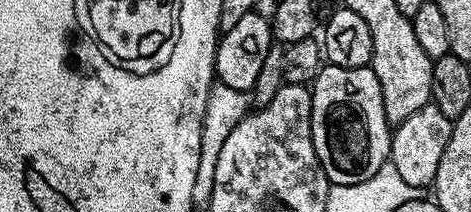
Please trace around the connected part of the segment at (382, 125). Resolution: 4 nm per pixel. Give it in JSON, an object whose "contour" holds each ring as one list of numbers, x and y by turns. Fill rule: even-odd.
{"contour":[[322,65,311,83,311,136,319,164,334,186,359,184,389,158,391,127,383,112,383,92,372,65,339,68]]}

